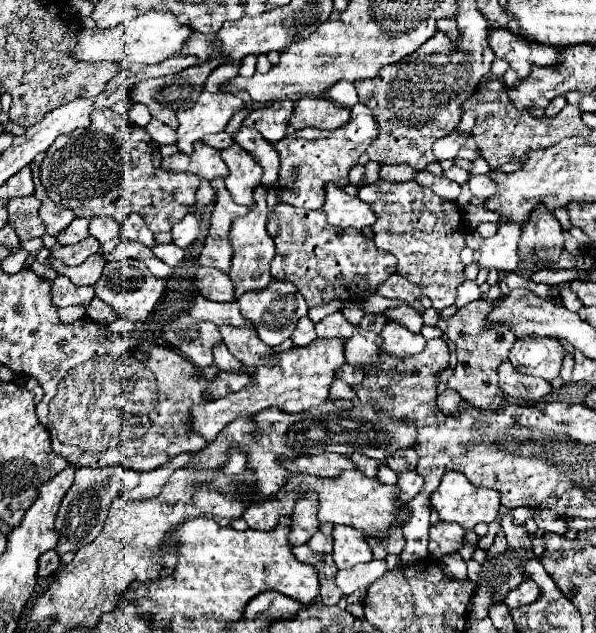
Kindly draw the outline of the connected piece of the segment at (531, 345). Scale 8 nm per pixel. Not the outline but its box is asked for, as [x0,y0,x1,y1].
[510,337,566,381]

